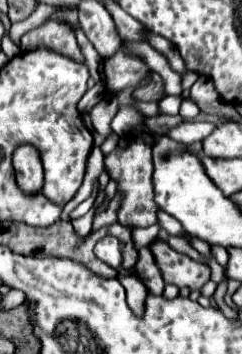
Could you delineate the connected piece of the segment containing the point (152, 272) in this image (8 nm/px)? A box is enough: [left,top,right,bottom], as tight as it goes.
[137,247,165,295]

